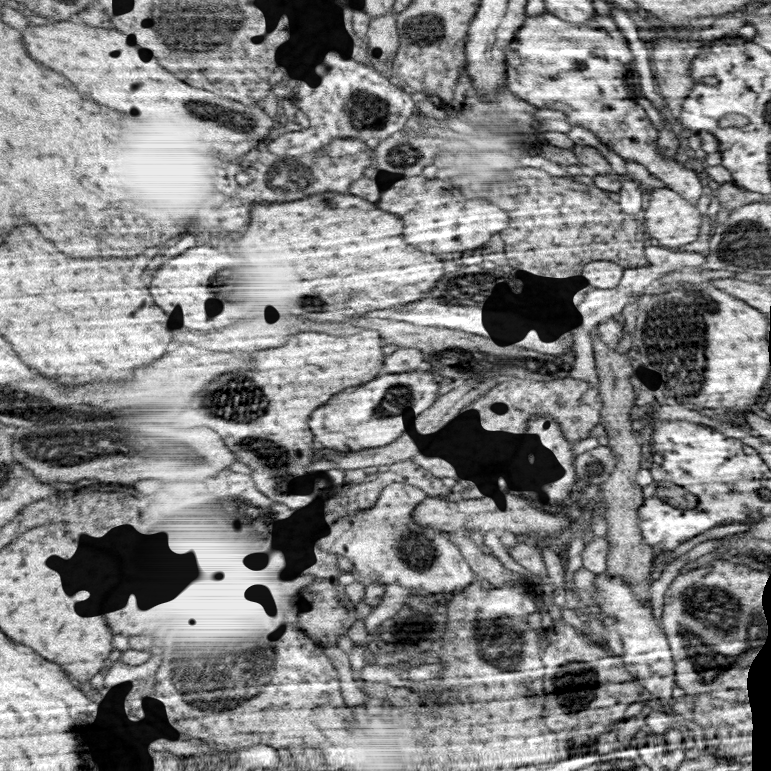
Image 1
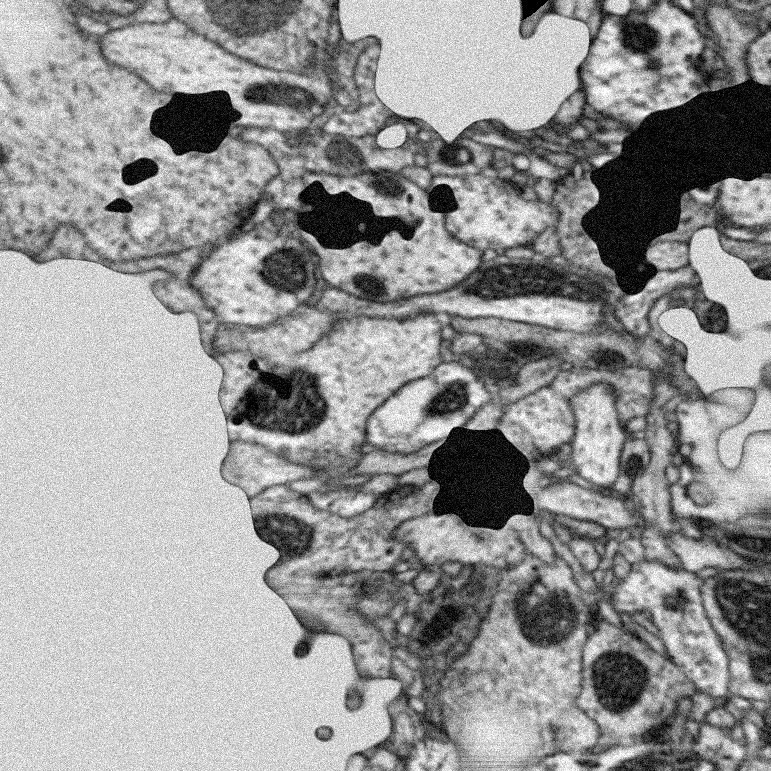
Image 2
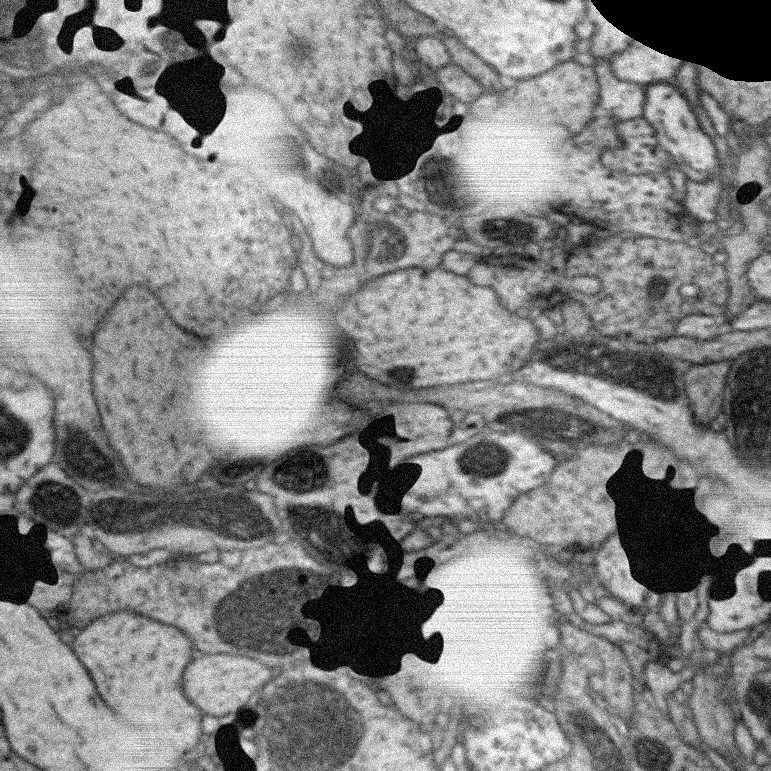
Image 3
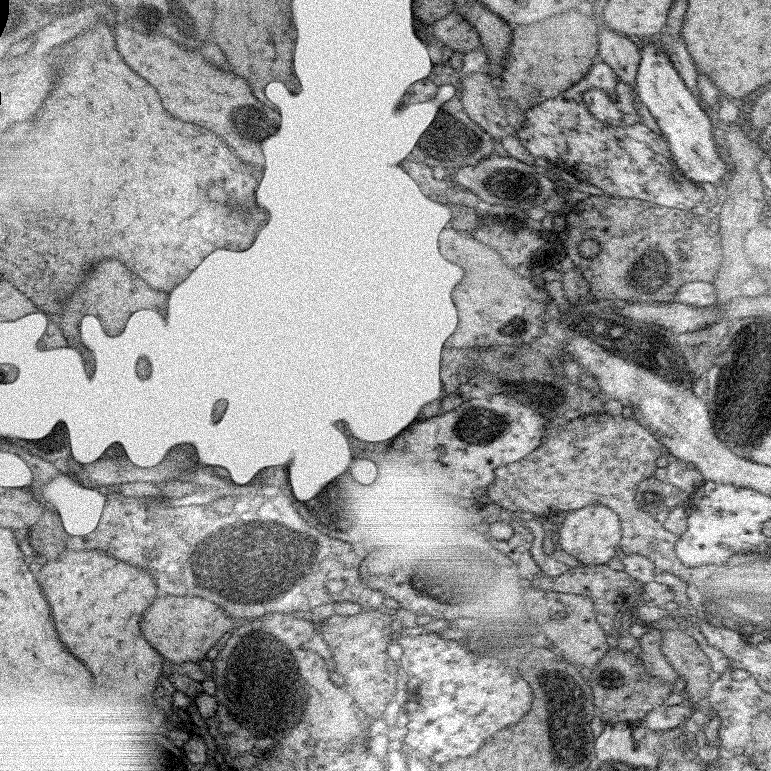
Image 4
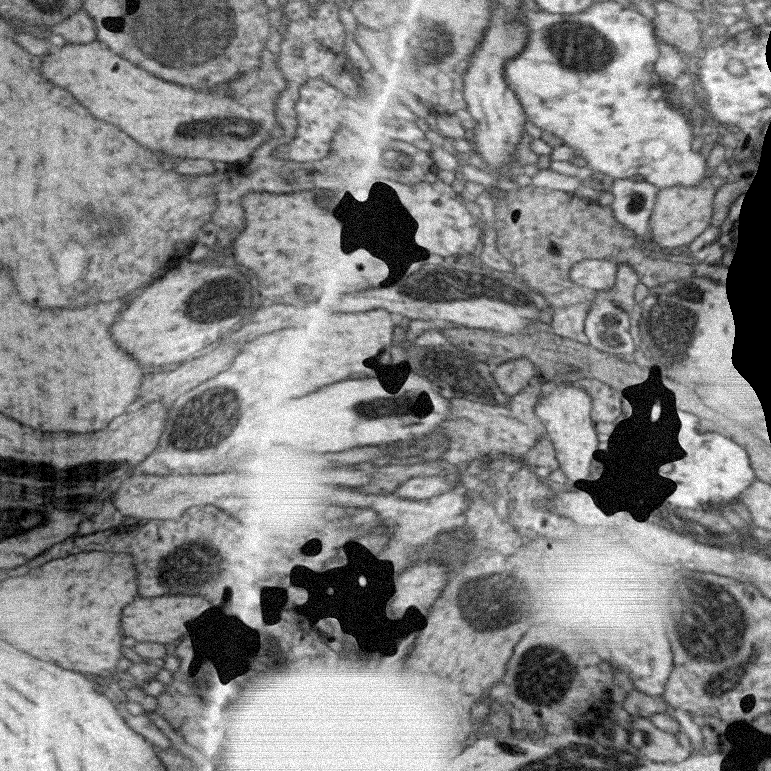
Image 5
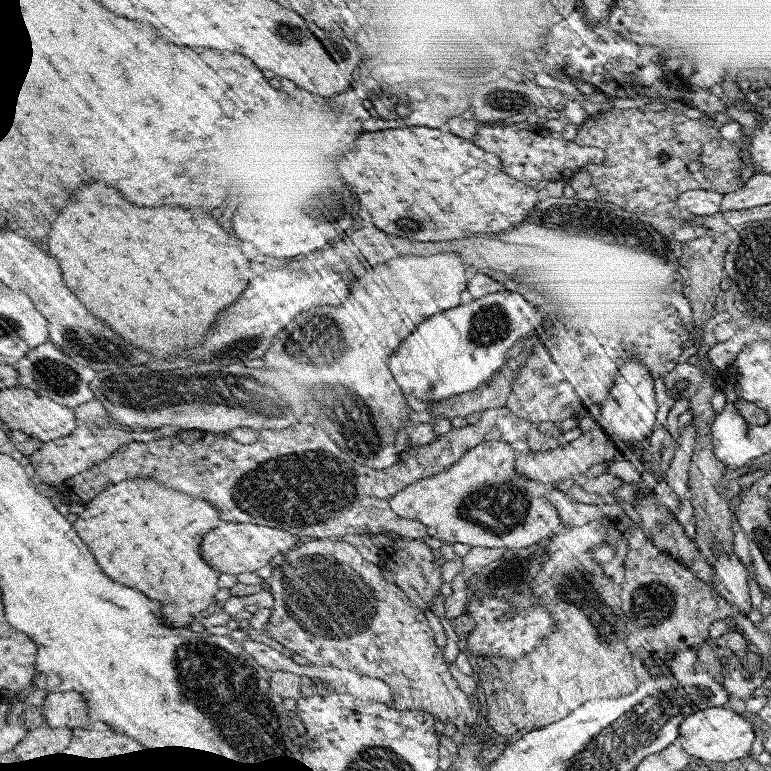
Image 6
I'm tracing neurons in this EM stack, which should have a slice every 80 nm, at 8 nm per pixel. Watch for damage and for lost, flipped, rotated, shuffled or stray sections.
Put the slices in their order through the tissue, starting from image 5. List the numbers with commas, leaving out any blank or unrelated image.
5, 2, 1, 6, 3, 4

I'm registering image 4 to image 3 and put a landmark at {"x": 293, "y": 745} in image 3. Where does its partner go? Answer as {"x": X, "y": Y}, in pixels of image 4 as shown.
{"x": 247, "y": 702}

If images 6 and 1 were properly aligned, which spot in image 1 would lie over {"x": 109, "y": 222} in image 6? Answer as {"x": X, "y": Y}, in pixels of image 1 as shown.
{"x": 46, "y": 274}

